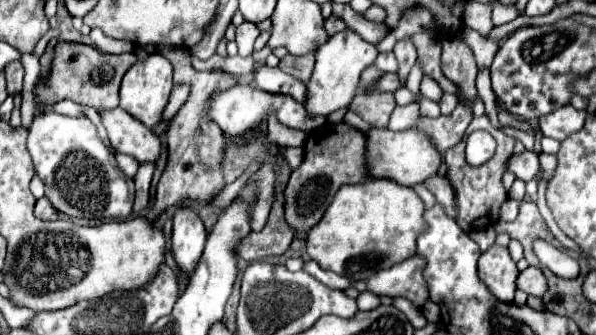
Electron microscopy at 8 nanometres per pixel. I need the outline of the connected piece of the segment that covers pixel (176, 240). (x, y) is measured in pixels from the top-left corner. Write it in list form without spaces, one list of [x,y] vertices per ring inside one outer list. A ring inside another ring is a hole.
[[[179,208],[173,216],[171,252],[183,272],[191,274],[195,270],[205,248],[205,238],[207,232],[201,216],[193,208]]]

